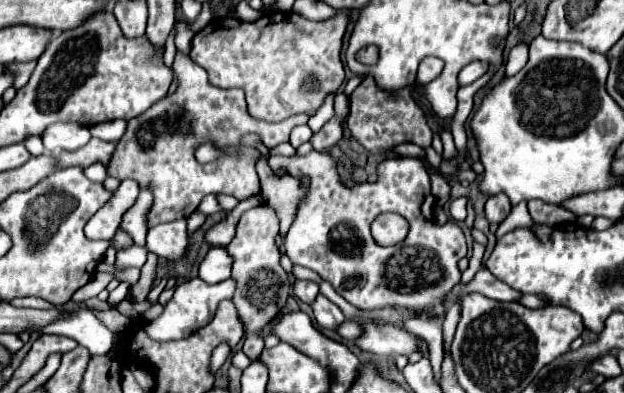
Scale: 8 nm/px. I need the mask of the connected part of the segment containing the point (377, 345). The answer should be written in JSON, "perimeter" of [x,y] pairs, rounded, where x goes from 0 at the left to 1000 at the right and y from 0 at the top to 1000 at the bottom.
{"perimeter":[[[582,824],[585,850],[569,870],[579,891],[588,891],[595,901],[607,906],[636,906],[636,901],[662,901],[675,896],[671,885],[671,855],[655,850],[639,835],[627,830],[601,830],[601,824]]]}

